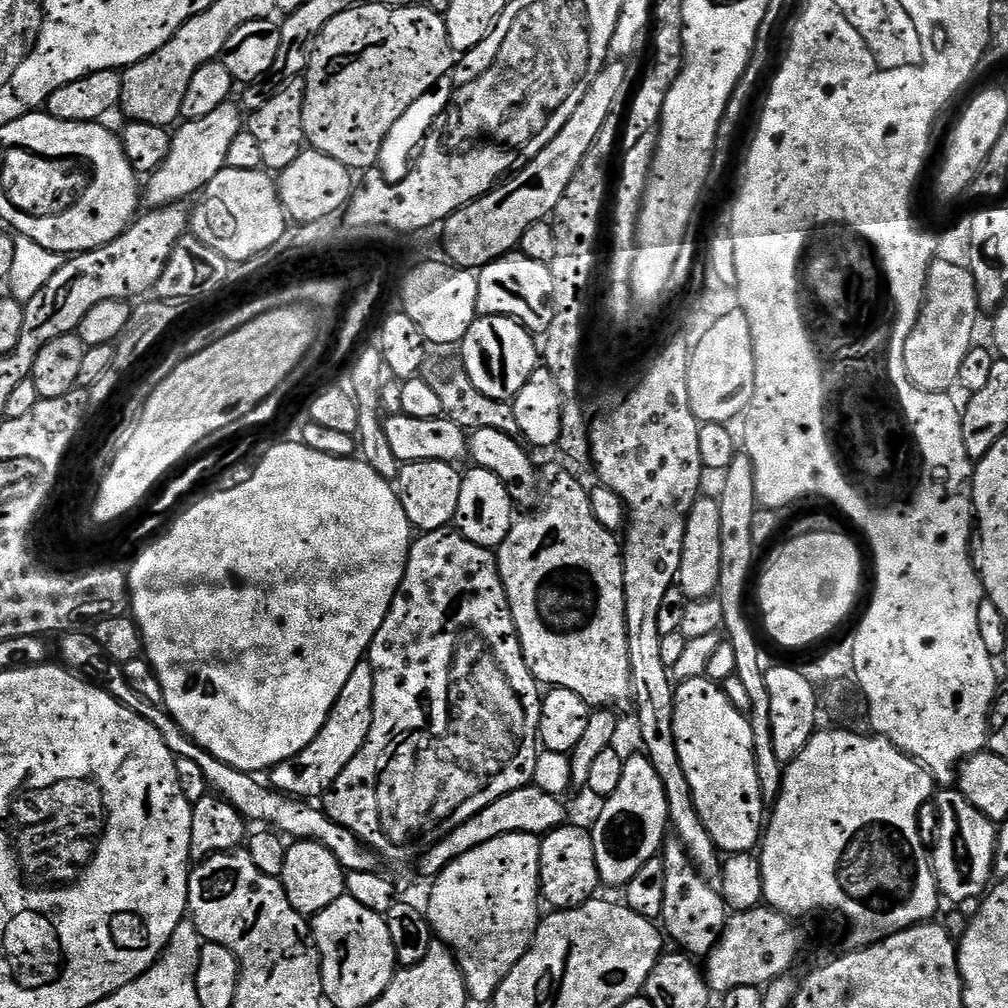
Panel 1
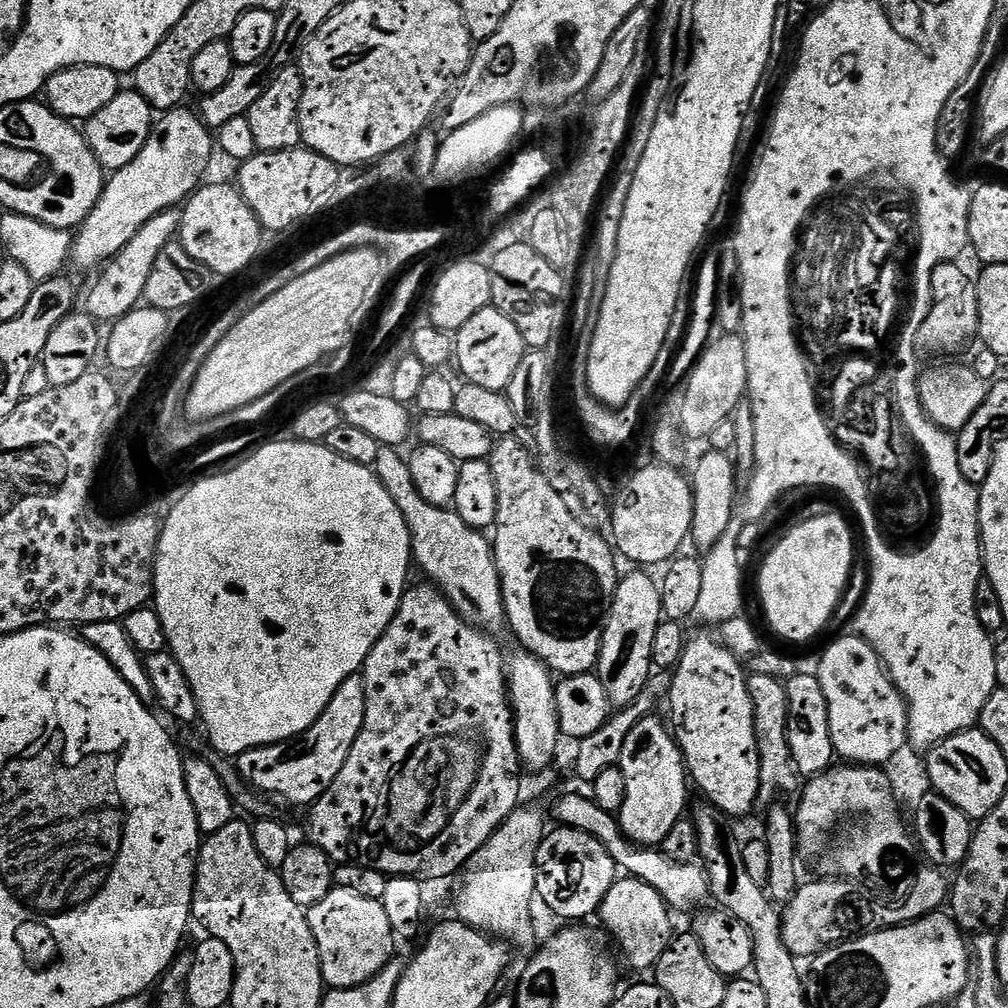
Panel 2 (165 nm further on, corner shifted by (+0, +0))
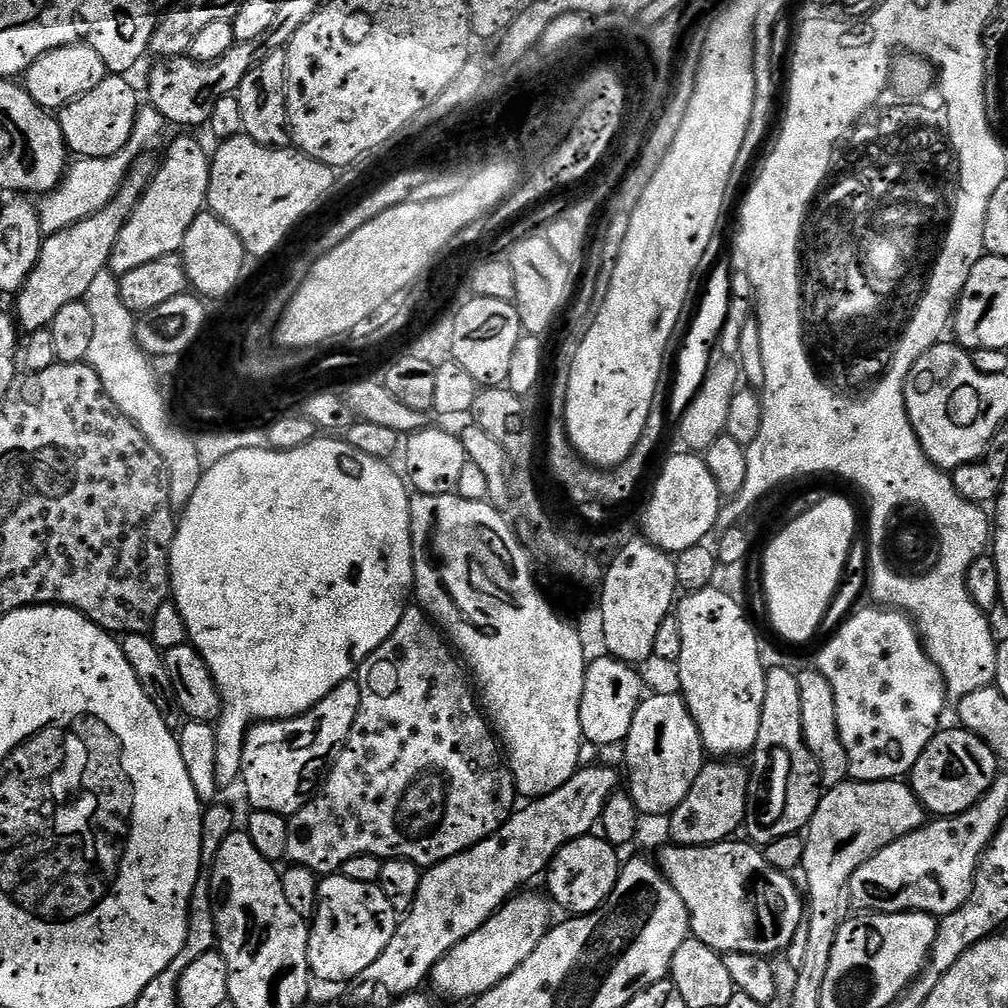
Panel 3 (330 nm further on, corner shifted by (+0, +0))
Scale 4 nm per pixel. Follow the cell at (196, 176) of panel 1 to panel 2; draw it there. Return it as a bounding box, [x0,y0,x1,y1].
[70,106,214,269]

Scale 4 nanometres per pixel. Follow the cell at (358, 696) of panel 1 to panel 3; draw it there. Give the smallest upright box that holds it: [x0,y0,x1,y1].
[240,679,359,818]

